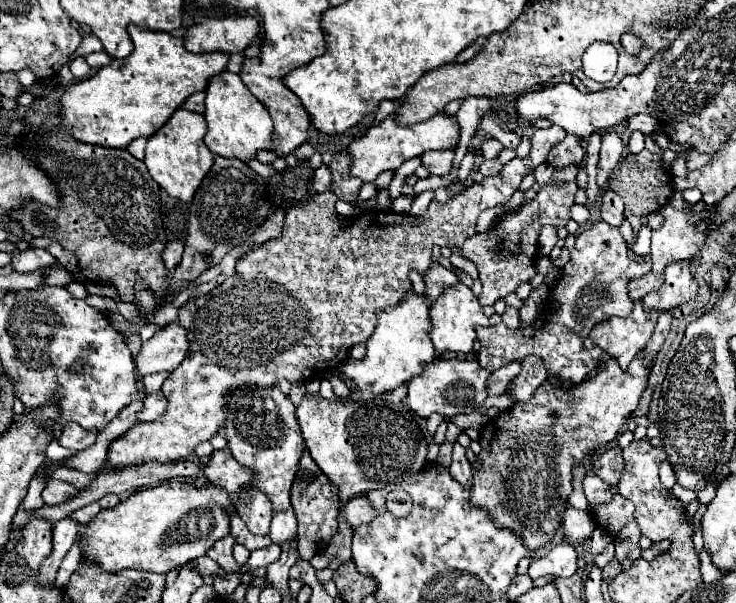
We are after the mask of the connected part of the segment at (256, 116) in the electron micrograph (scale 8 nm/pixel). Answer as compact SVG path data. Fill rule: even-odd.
M221 71L211 77L205 89L205 119L207 119L207 135L205 145L223 157L235 157L247 161L255 157L259 149L271 149L271 133L273 121L263 103L243 85L241 77L231 71Z

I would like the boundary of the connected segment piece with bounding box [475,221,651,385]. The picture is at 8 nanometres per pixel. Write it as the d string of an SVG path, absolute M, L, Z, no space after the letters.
M597 221L597 223L591 223L591 227L583 229L579 235L577 235L577 243L575 243L575 249L571 251L571 263L563 267L563 275L557 283L553 283L551 287L551 301L553 305L547 305L547 309L541 313L541 317L531 325L527 327L525 331L523 329L507 329L503 323L499 323L497 327L475 327L477 331L477 339L481 341L481 349L479 349L479 365L487 371L495 371L503 365L507 365L509 361L523 361L527 355L537 355L543 359L547 371L555 373L559 379L565 379L565 381L573 381L573 385L581 383L585 379L587 373L595 371L597 365L603 361L603 351L599 349L585 349L583 347L583 339L589 335L589 331L593 329L595 323L607 319L607 317L613 317L613 315L621 315L621 317L629 317L631 311L633 311L633 303L627 295L627 281L633 279L633 277L641 277L645 275L647 271L651 269L651 263L637 263L637 261L631 261L627 257L627 243L625 239L621 237L619 233L619 227L613 227L605 221Z

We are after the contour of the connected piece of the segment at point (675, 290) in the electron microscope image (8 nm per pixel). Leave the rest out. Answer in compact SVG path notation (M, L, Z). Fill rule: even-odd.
M691 261L669 263L665 267L665 283L661 289L651 291L643 297L643 305L647 311L651 309L675 309L681 303L693 299L697 295L697 281L691 275Z

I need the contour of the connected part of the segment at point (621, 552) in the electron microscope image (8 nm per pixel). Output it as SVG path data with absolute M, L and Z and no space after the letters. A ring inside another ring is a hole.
M635 521L627 523L627 527L623 527L623 531L619 531L619 535L615 535L615 549L617 549L615 557L619 563L623 563L625 559L635 561L641 557L639 539L641 539L641 531Z

